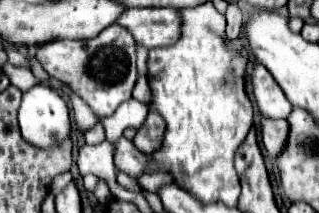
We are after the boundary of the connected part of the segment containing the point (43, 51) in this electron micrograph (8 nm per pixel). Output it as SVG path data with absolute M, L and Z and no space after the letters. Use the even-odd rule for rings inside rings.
M116 23L106 27L100 35L86 41L60 39L44 43L36 51L36 59L50 77L68 83L72 91L78 93L100 119L110 117L120 103L132 97L132 89L138 79L134 37L128 29Z

